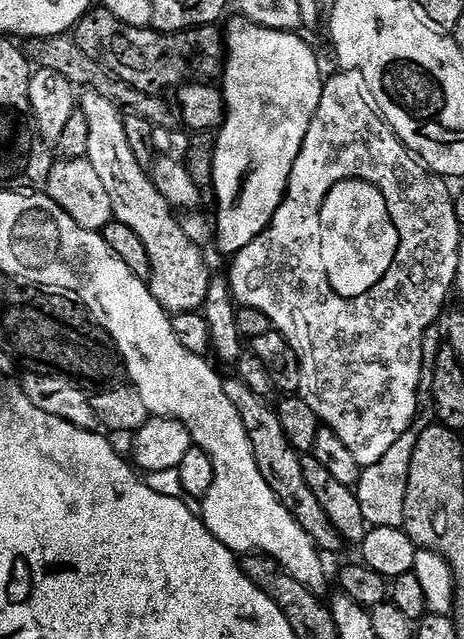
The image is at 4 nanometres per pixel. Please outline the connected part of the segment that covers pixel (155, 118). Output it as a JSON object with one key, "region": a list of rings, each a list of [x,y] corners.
{"region":[[[69,36],[27,40],[24,45],[24,52],[37,68],[51,69],[60,73],[62,77],[66,77],[77,88],[96,91],[98,97],[110,101],[124,115],[144,117],[146,121],[152,123],[153,127],[164,128],[170,132],[173,132],[179,126],[179,116],[175,108],[170,103],[168,105],[163,100],[165,99],[163,96],[134,89],[128,82],[110,74],[103,65],[94,61],[92,57],[87,57],[86,53],[83,53],[77,46],[75,40]]]}

